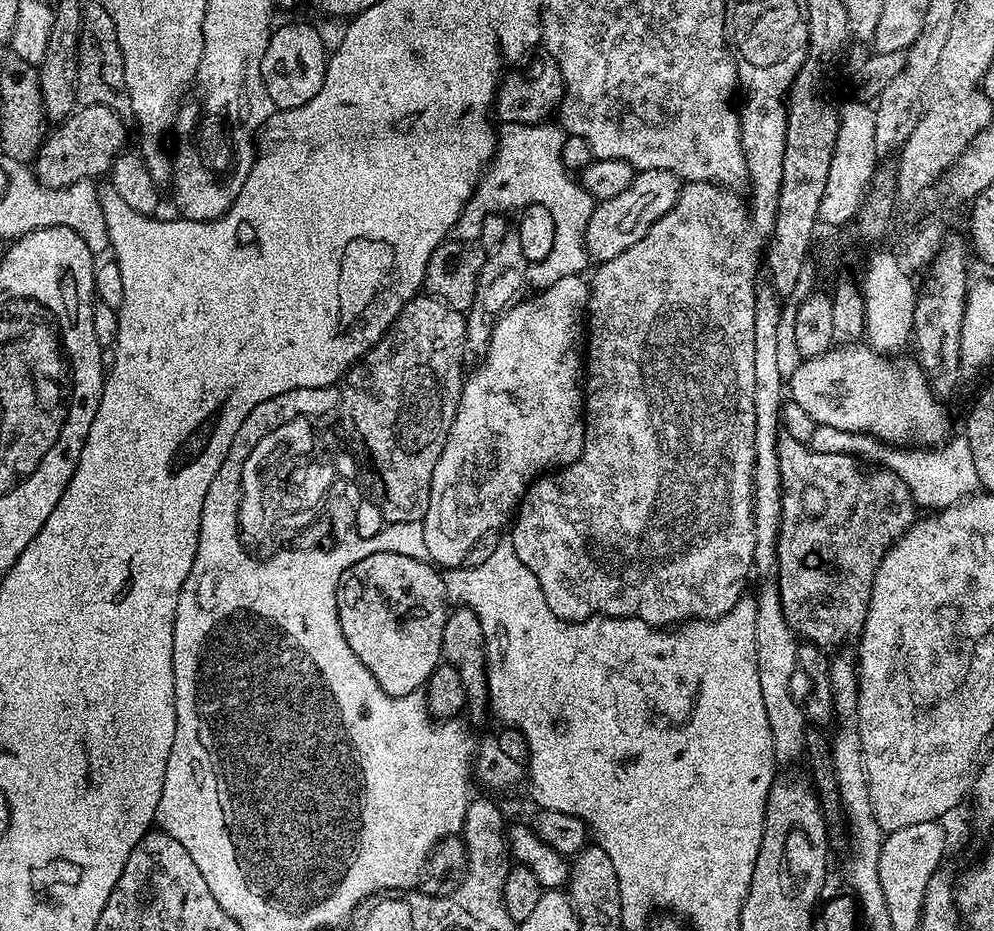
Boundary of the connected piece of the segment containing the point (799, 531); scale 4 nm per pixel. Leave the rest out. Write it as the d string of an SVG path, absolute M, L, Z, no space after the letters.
M780 434L777 438L778 466L781 470L781 524L777 536L777 566L775 582L779 588L781 608L785 614L785 620L797 637L803 638L807 643L816 644L825 650L833 650L839 644L844 644L848 639L859 637L864 623L868 617L870 606L870 594L874 574L882 562L888 547L904 533L909 526L916 523L918 509L912 500L912 491L906 484L883 466L865 466L855 455L847 452L814 452L808 444L798 442L794 438Z

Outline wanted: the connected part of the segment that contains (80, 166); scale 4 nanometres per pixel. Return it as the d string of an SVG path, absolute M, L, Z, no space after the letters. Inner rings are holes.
M80 106L67 120L47 133L34 161L37 179L47 188L67 188L79 180L97 178L109 171L112 161L125 151L128 132L121 113L104 106Z

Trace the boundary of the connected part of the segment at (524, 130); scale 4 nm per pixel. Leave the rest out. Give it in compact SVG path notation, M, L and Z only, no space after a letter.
M559 123L506 124L499 129L496 138L496 154L492 163L481 175L480 182L472 192L472 198L464 207L454 229L455 239L461 242L479 241L482 222L490 214L508 214L537 204L546 206L554 218L554 250L550 250L547 263L552 264L549 276L533 275L531 287L539 290L549 288L553 280L581 275L590 264L584 245L584 231L590 222L594 207L591 194L570 175L562 162L562 146L566 133Z

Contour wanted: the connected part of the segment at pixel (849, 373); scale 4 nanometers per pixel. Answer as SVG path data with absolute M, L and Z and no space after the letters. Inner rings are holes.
M857 342L854 344L842 344L839 346L833 346L828 351L822 353L820 356L810 356L804 358L797 370L794 371L794 376L790 381L790 398L794 402L798 402L798 406L802 406L802 410L806 410L806 414L810 414L810 418L814 418L814 422L817 426L825 424L826 426L834 426L834 430L846 430L847 432L862 432L865 431L866 425L864 425L864 415L868 412L868 396L864 391L867 390L868 384L863 380L863 376L876 376L876 429L874 429L874 435L877 440L881 442L900 442L896 440L904 440L909 436L913 440L913 445L916 446L939 446L945 443L946 437L949 435L948 432L948 416L944 413L944 408L941 401L933 394L932 388L928 384L927 378L924 376L923 369L920 368L919 364L915 359L909 358L909 360L896 360L900 358L889 358L887 355L881 354L876 351L875 348L869 346L864 342Z

